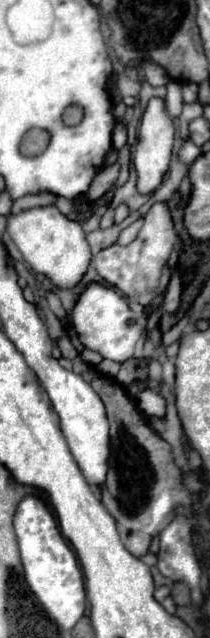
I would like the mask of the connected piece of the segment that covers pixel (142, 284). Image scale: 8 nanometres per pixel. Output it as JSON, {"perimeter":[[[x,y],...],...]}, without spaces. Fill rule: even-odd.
{"perimeter":[[[157,202],[157,204],[151,206],[149,214],[145,216],[145,222],[143,222],[143,228],[141,228],[139,236],[129,246],[113,244],[113,246],[101,250],[93,258],[93,266],[97,268],[99,276],[109,286],[117,288],[125,298],[135,300],[143,306],[149,306],[149,302],[151,302],[151,298],[155,296],[155,290],[157,290],[157,280],[161,276],[161,268],[169,260],[169,254],[173,250],[175,238],[177,238],[177,232],[173,228],[169,208],[167,208],[167,204]]]}

